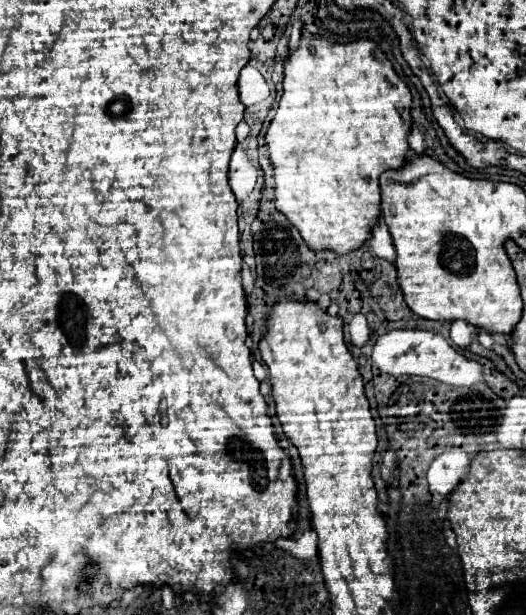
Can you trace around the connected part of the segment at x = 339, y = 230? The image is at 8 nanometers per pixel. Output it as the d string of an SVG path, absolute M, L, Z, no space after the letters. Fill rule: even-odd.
M303 33L299 43L297 43L297 49L289 51L283 67L285 67L283 97L279 101L277 113L275 113L273 121L269 123L269 129L267 129L267 135L265 135L269 159L271 159L271 165L275 169L275 203L277 203L277 209L283 215L287 215L289 223L299 229L301 237L305 239L305 243L313 251L331 249L339 255L349 253L349 251L357 249L359 245L363 245L367 241L369 231L371 231L375 219L379 217L379 211L381 211L381 207L379 207L379 201L381 201L379 199L379 175L385 169L401 167L405 157L407 157L407 149L409 149L407 133L411 129L411 115L409 115L409 111L411 111L411 93L409 93L409 87L399 79L399 75L393 71L391 61L387 59L387 55L381 51L381 47L373 39L355 39L355 41L349 41L349 43L337 43L335 39L329 39L329 37Z

